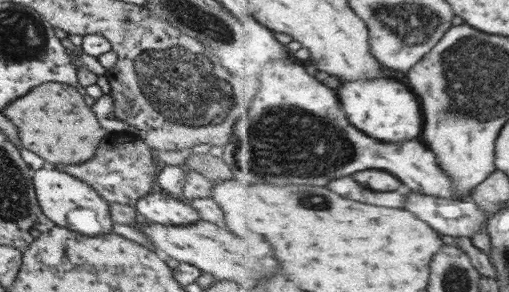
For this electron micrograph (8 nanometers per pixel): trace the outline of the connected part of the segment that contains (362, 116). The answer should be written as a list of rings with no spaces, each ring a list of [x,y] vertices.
[[[393,79],[342,83],[338,92],[345,105],[345,112],[349,113],[349,119],[353,121],[353,125],[367,131],[371,137],[377,137],[389,143],[406,142],[421,137],[423,127],[425,127],[422,101],[417,99],[417,95],[405,83],[393,81]]]

